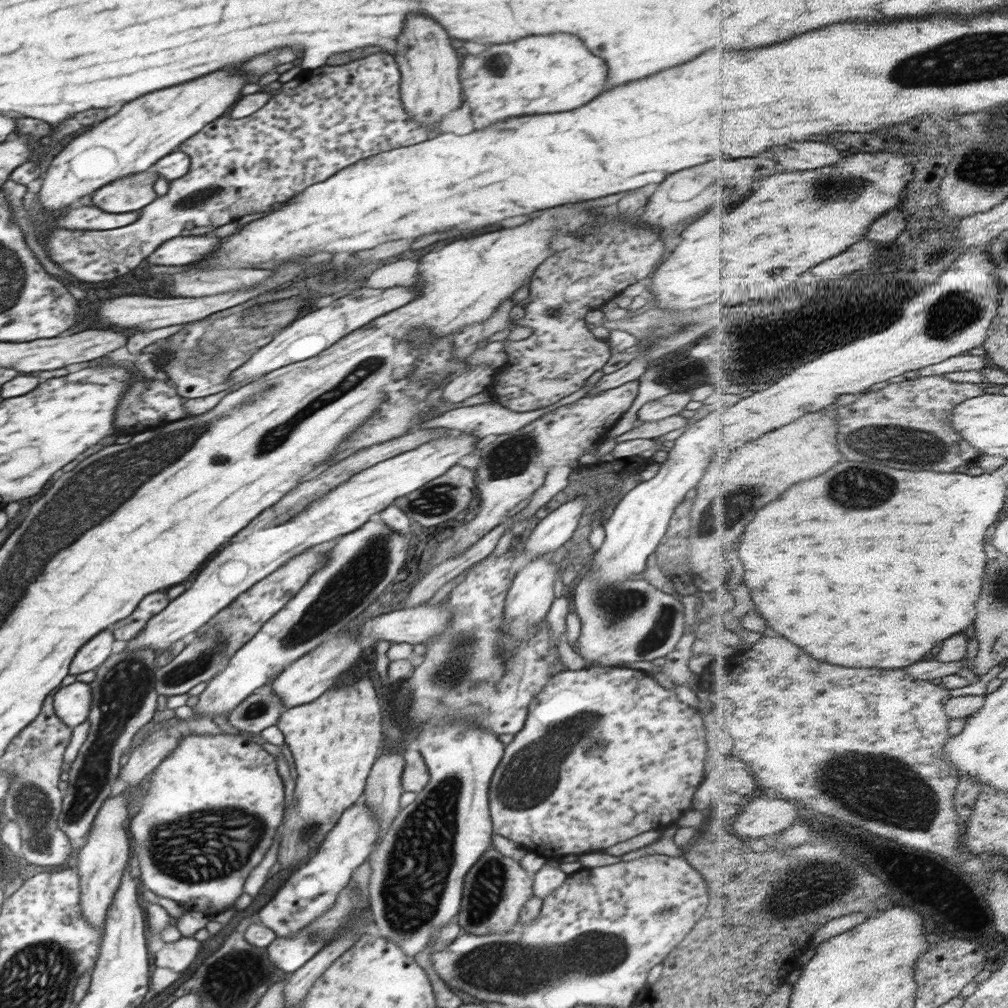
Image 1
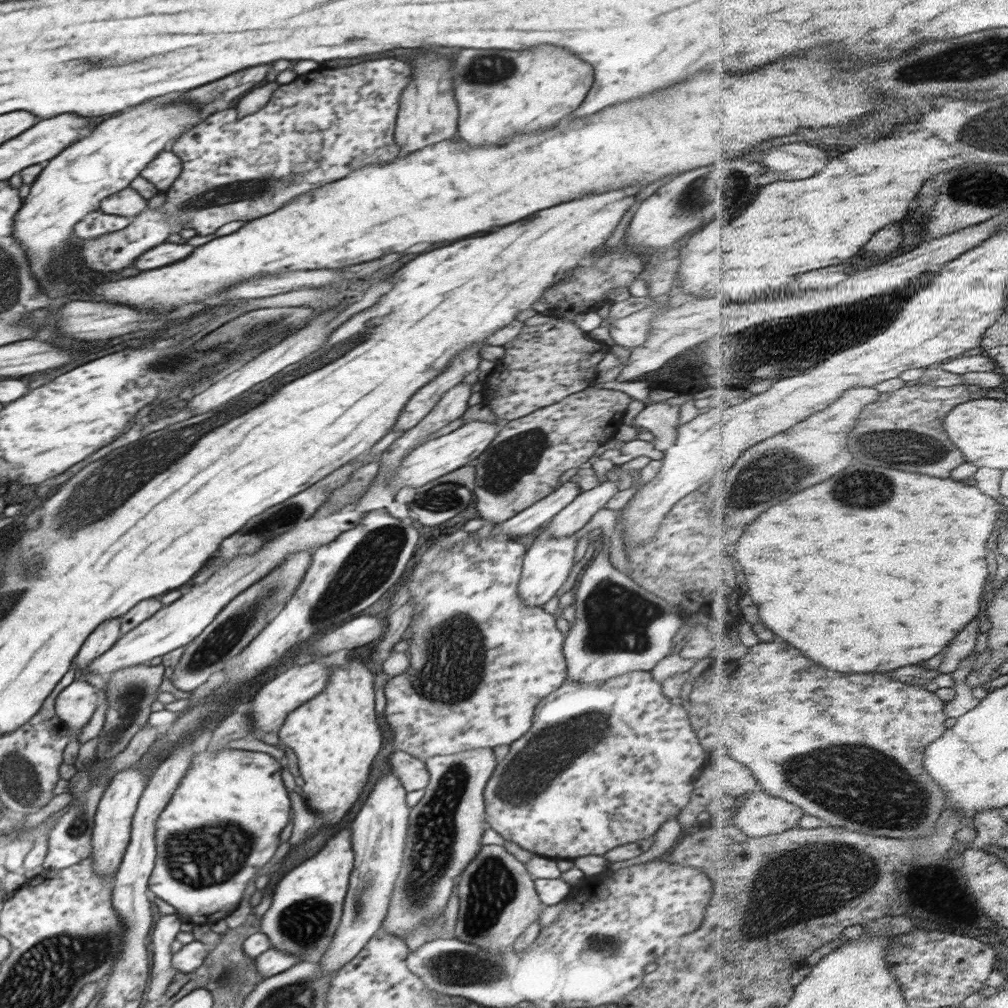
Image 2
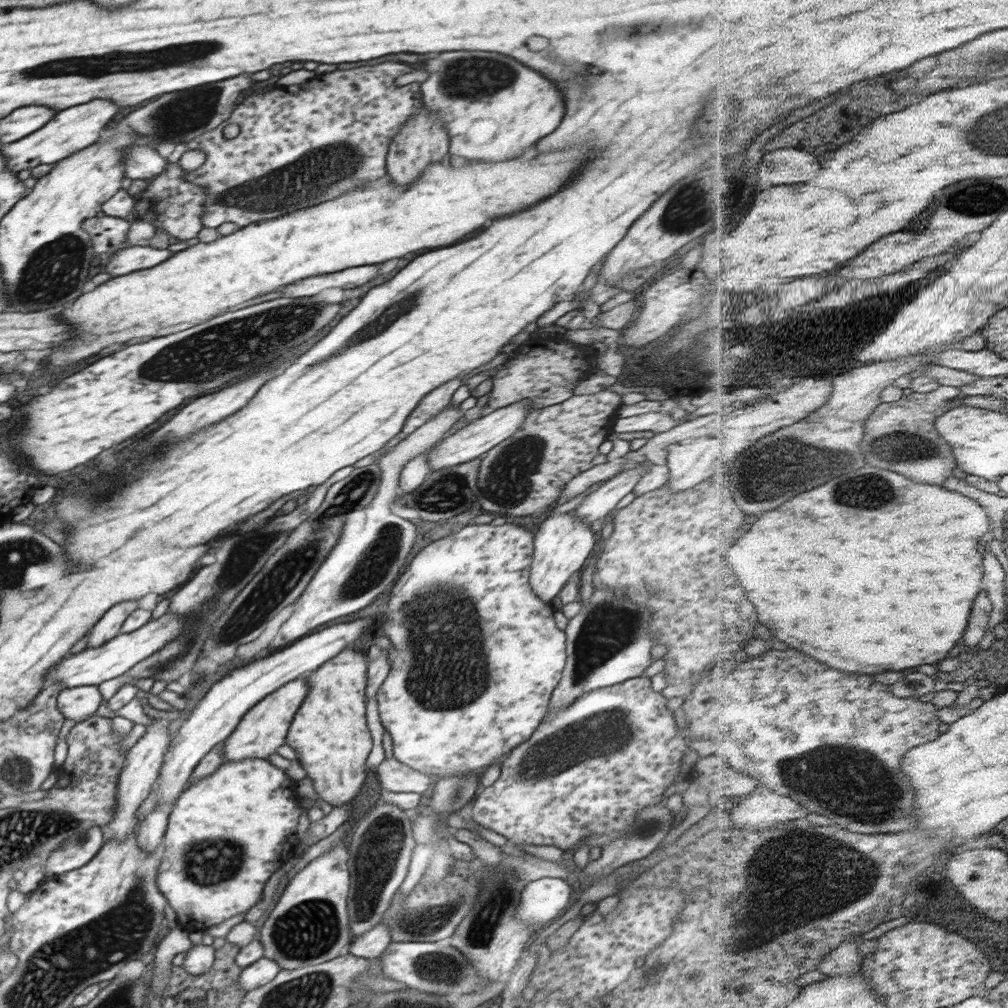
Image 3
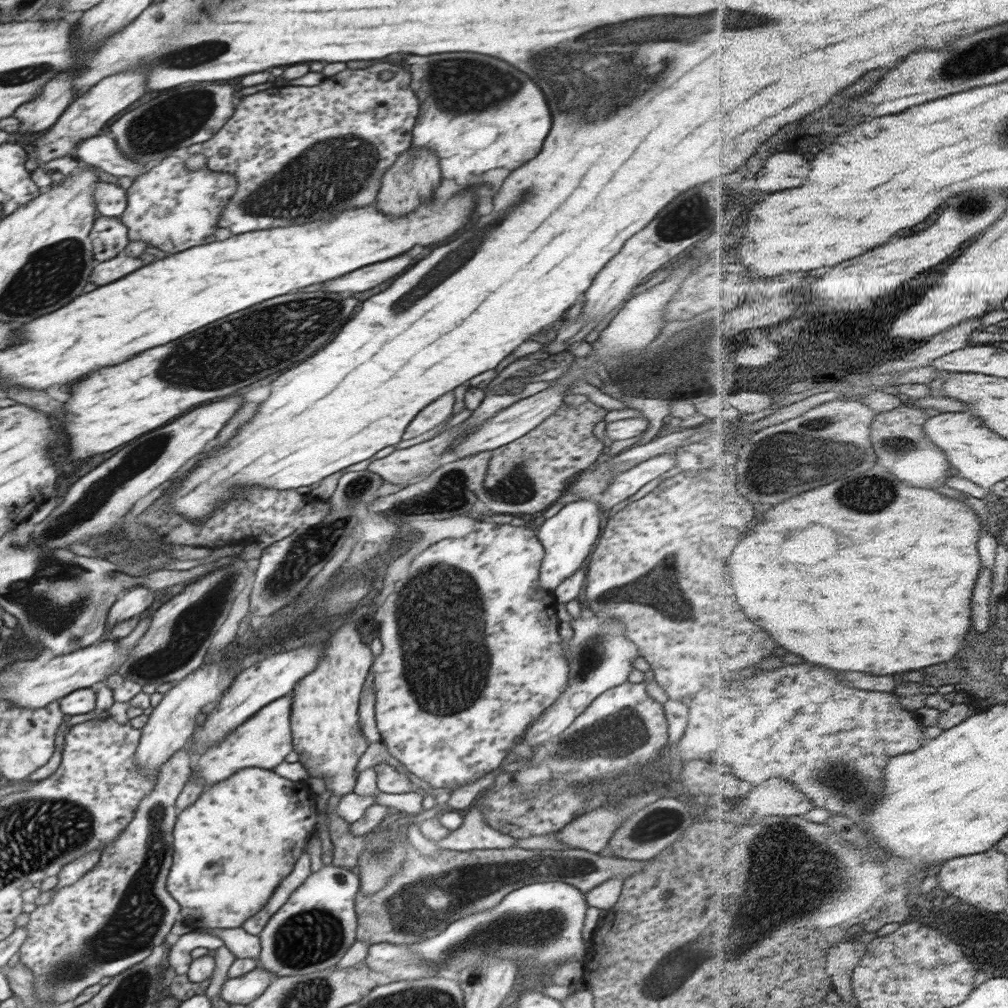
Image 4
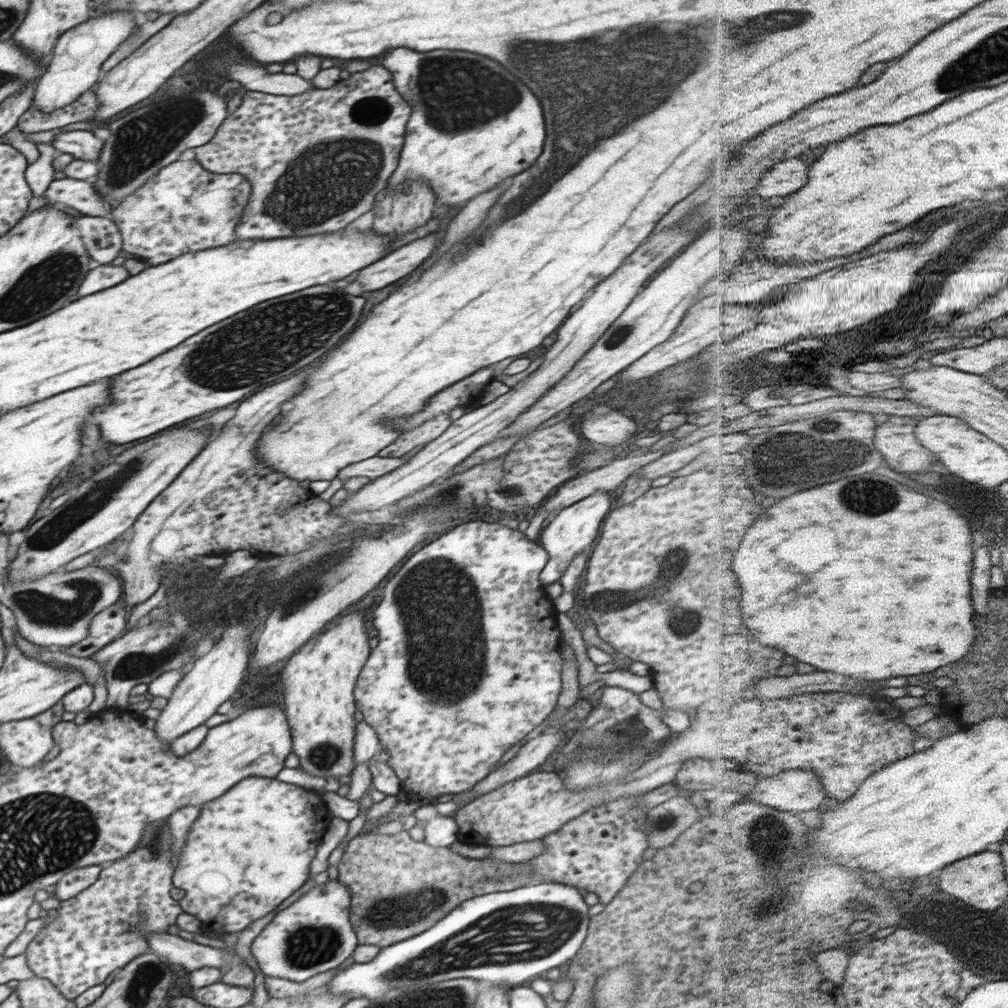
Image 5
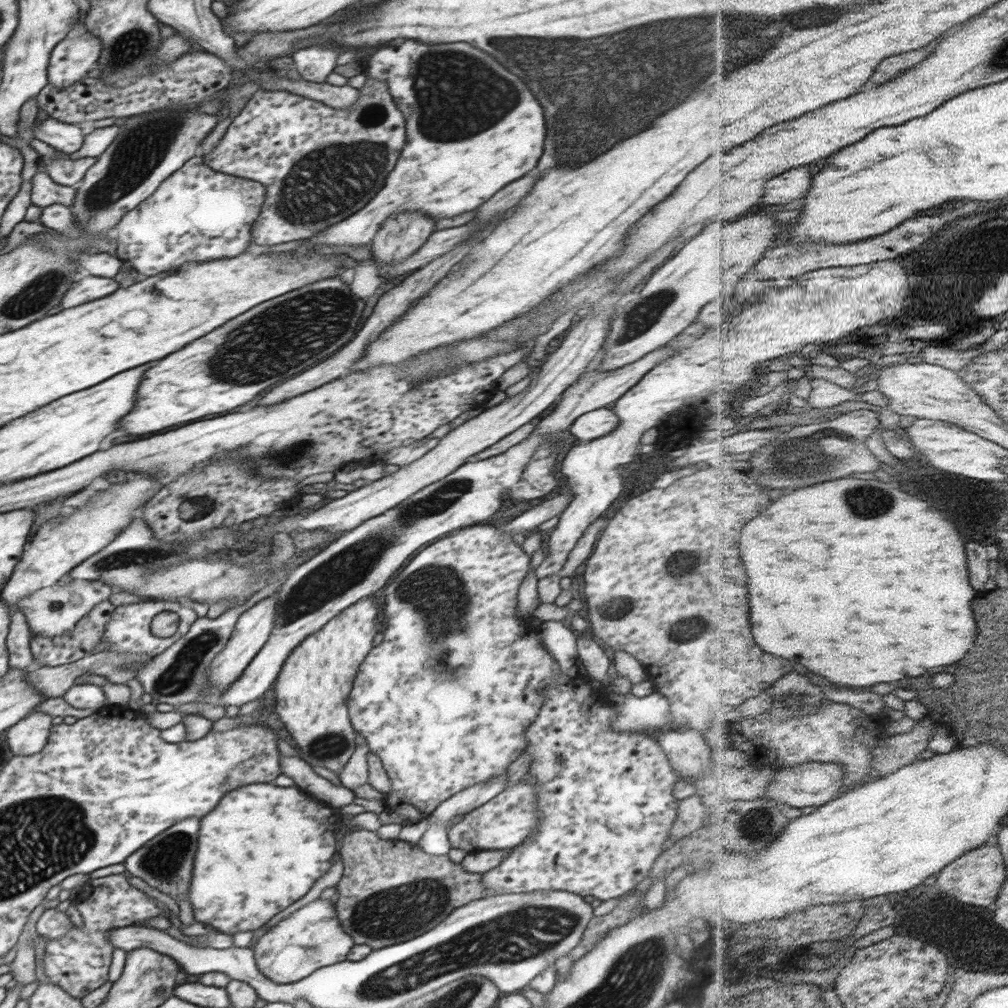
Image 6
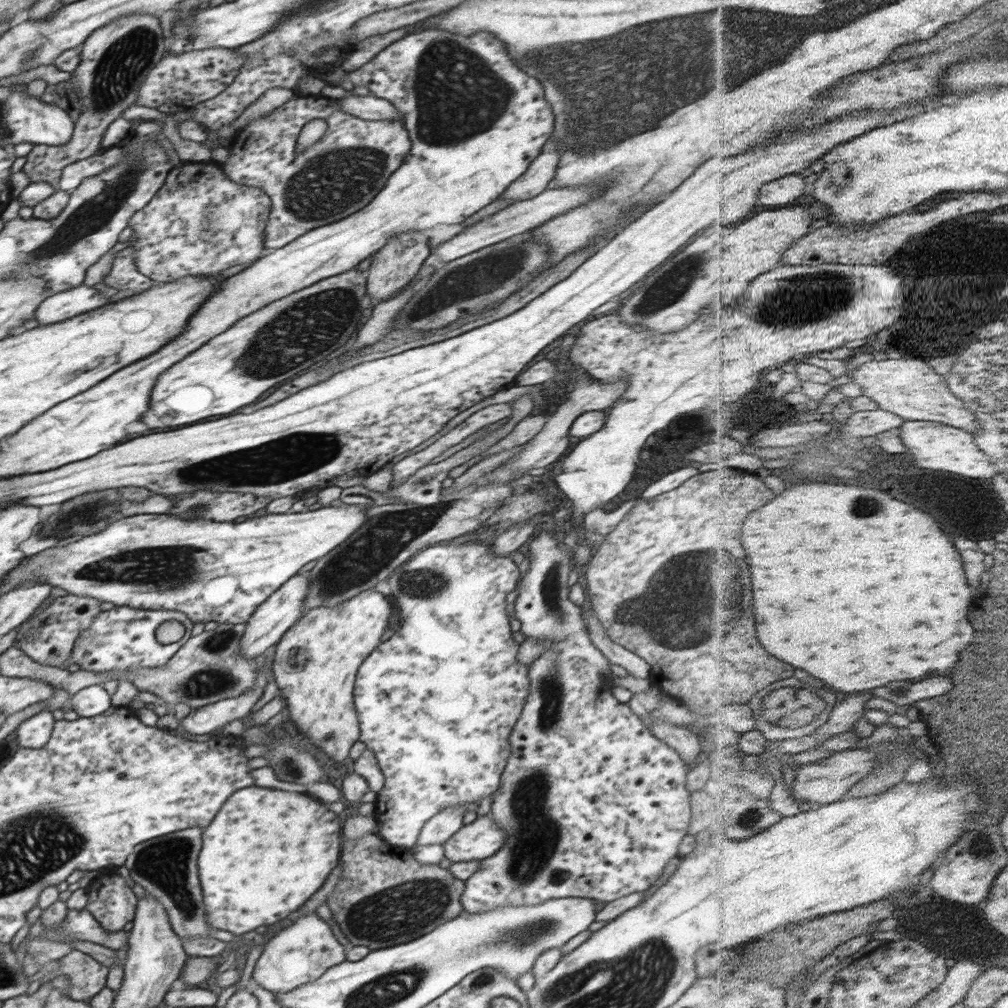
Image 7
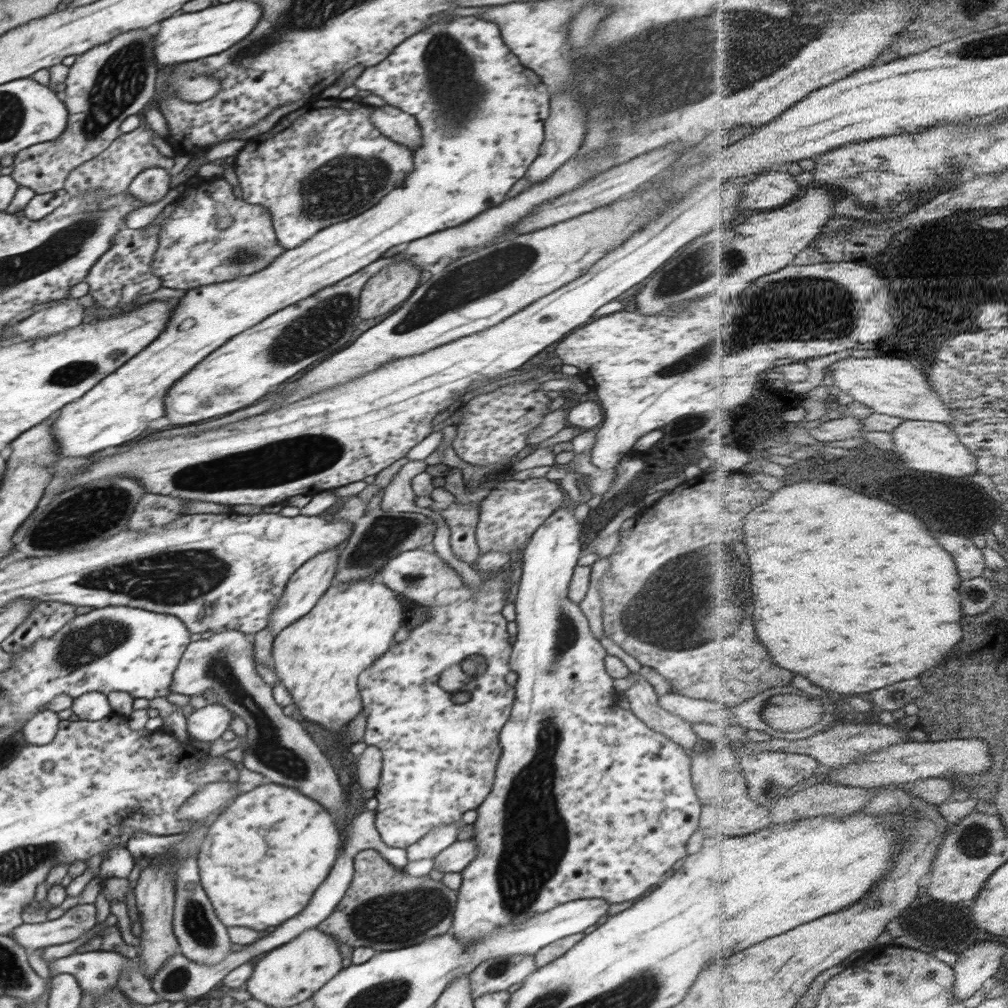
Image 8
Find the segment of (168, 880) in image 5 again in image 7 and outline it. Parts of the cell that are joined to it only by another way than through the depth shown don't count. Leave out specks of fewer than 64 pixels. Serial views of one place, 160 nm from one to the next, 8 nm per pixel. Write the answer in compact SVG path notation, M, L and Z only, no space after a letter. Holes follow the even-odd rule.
M122 876L96 879L89 886L85 909L93 914L104 930L118 932L133 921L138 898ZM74 950L59 959L59 962L60 970L45 978L51 980L58 975L67 976L70 981L70 998L78 1001L91 999L106 986L109 967L101 961Z

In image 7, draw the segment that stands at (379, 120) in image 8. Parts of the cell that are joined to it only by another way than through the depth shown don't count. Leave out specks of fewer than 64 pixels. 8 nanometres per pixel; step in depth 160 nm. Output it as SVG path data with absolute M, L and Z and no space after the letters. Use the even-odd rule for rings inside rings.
M350 95L341 99L336 99L345 113L357 116L362 120L401 120L404 122L403 114L390 102L374 96Z

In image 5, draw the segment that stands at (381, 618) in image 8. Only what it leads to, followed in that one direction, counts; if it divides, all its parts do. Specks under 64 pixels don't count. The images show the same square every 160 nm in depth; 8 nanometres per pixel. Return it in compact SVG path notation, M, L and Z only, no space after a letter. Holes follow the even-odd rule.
M348 614L334 622L329 621L293 653L278 680L278 688L282 688L282 694L284 694L283 709L290 727L293 752L301 763L299 768L316 777L324 779L334 777L341 785L351 782L351 772L354 769L354 741L357 725L354 716L357 708L353 692L360 671L371 653L368 640L364 620L358 614Z

